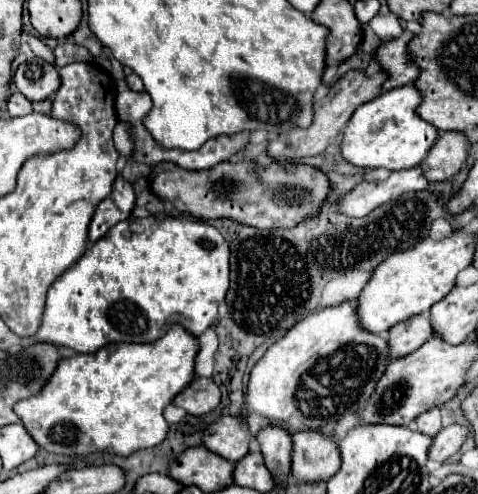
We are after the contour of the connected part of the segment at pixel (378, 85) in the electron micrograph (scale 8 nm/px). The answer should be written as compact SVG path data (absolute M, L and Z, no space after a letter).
M350 69L344 77L340 77L328 91L328 95L320 101L314 103L314 121L308 129L292 129L282 133L276 141L268 145L268 153L280 161L280 159L290 159L290 157L312 157L322 153L328 143L344 129L344 125L350 121L352 113L356 111L358 105L364 105L378 97L382 93L382 83L386 81L386 73L378 71L376 75L368 75L366 71Z

